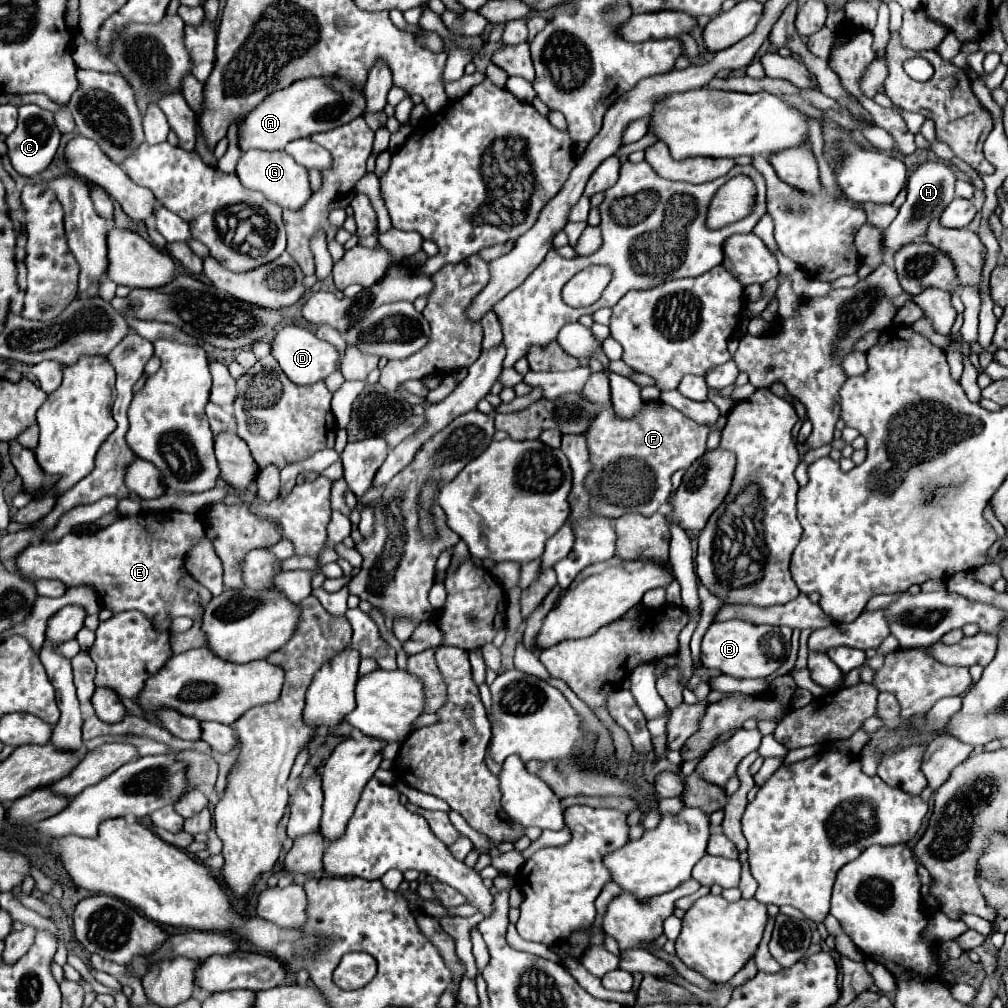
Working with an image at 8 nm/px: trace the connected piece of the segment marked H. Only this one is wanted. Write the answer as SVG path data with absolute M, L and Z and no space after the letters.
M925 161L909 175L907 201L901 205L895 221L887 227L887 231L883 231L883 245L889 255L893 255L903 245L921 241L921 237L925 237L929 221L939 217L943 213L943 209L955 199L955 181L957 179L955 179L951 167L945 165L943 161Z

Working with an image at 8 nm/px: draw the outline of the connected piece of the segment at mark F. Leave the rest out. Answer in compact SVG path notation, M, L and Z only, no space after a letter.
M645 401L643 409L629 419L619 419L611 407L601 409L589 429L583 433L587 439L587 449L591 453L591 473L585 477L585 489L591 493L591 513L599 517L623 517L627 513L639 513L651 517L661 505L667 503L671 495L671 475L679 469L689 469L695 459L705 453L705 441L711 431L721 431L727 417L721 415L715 425L699 425L691 421L671 405L663 401Z

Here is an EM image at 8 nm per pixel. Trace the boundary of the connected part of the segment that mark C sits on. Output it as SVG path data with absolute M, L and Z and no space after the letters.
M21 105L19 107L19 125L17 129L7 137L7 147L9 147L9 159L13 169L19 175L31 177L41 173L55 157L57 147L61 141L59 129L55 129L55 113L41 109L39 105Z

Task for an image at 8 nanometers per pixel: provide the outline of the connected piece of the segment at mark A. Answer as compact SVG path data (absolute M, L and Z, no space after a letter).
M307 79L307 81L295 81L295 85L275 91L267 95L265 101L261 101L247 117L239 123L239 149L285 149L285 145L299 137L311 137L313 133L331 131L343 123L349 123L357 119L365 109L365 97L361 91L347 85L347 81L341 79Z

